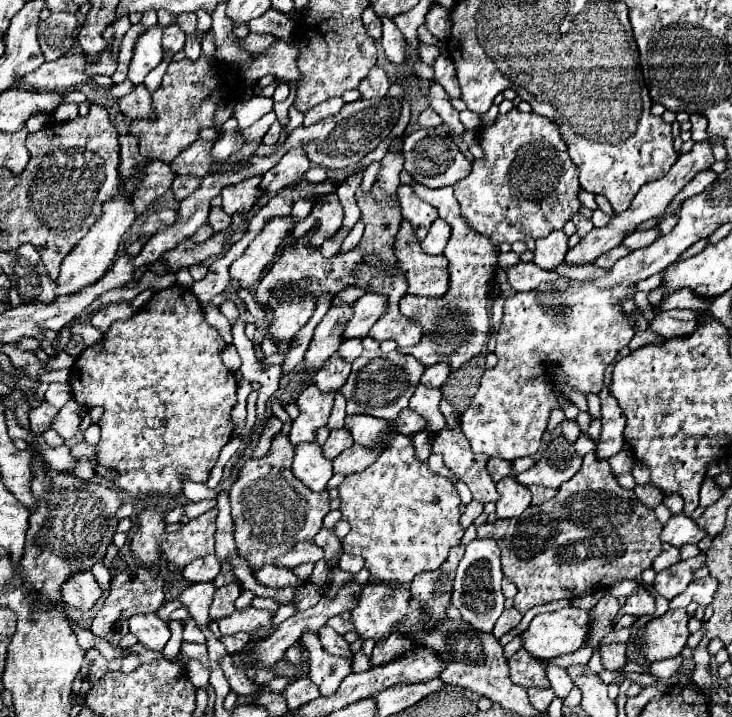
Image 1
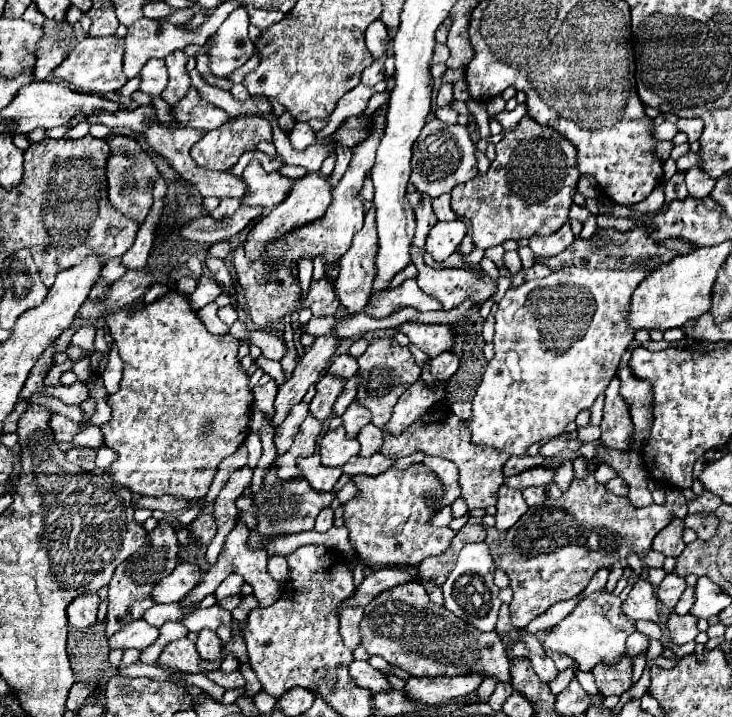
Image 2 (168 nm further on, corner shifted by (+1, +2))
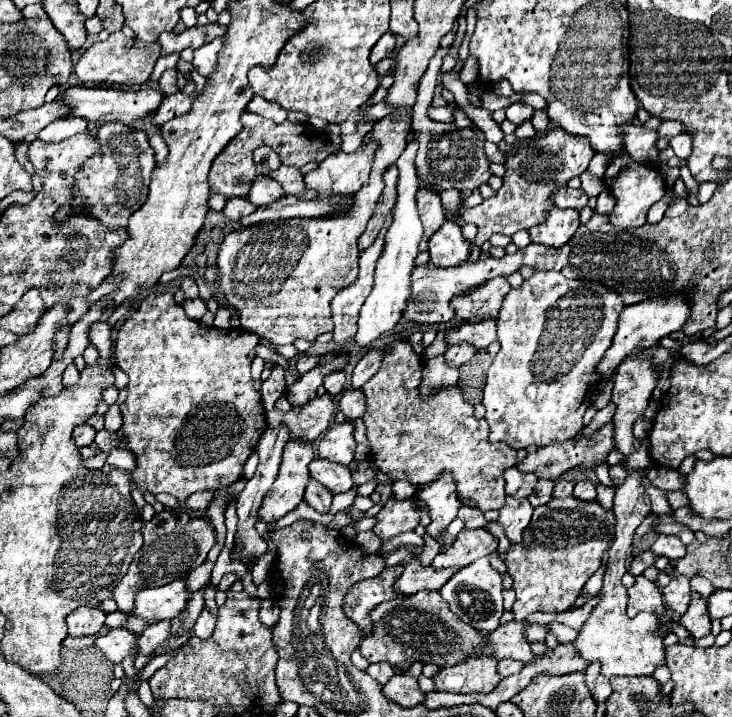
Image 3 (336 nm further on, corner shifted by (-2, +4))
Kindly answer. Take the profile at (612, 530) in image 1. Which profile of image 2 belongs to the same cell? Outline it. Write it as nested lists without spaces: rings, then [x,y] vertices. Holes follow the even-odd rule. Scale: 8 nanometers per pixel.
[[[588,471],[584,479],[574,477],[560,499],[548,499],[542,505],[530,507],[510,529],[498,531],[496,527],[484,527],[496,567],[510,577],[514,591],[510,603],[512,623],[526,627],[550,605],[574,599],[586,589],[600,567],[612,569],[614,563],[626,567],[630,553],[646,555],[658,531],[662,531],[672,517],[684,519],[686,515],[686,497],[676,487],[666,489],[664,505],[636,507],[628,497],[618,497],[608,491],[594,479],[594,471]]]

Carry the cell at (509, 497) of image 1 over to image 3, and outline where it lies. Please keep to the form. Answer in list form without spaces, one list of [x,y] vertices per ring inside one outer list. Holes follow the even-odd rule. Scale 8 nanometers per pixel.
[[[507,497],[507,503],[499,509],[499,525],[503,527],[505,535],[509,537],[511,543],[519,543],[519,545],[527,545],[523,541],[523,531],[529,525],[533,515],[533,507],[527,499],[515,499],[515,497]]]

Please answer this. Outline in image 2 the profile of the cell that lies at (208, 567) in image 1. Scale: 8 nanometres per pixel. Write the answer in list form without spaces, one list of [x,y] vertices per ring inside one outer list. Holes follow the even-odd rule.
[[[180,563],[168,577],[154,587],[154,603],[176,603],[184,599],[198,583],[202,571],[194,563]]]

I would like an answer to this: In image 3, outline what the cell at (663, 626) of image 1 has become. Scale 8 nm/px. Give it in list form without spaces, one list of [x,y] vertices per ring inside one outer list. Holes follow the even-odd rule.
[[[693,599],[687,613],[681,615],[681,623],[695,639],[705,637],[711,631],[711,619],[705,599]]]

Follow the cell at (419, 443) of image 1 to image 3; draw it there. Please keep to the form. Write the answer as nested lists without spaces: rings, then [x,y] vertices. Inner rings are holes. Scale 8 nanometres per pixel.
[[[399,479],[393,485],[393,497],[395,499],[413,499],[415,497],[415,487],[407,479]]]

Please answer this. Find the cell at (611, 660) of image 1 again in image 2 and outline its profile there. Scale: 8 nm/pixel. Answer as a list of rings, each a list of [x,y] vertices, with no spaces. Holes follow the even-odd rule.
[[[622,657],[618,663],[598,663],[598,667],[592,669],[596,677],[596,685],[602,695],[622,695],[632,687],[632,661],[628,657]]]

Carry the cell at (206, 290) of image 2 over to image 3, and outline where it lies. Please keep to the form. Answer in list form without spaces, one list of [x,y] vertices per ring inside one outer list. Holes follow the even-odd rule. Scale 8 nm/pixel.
[[[197,297],[197,299],[191,299],[191,301],[185,301],[183,309],[185,309],[187,317],[189,317],[189,319],[195,319],[195,321],[199,321],[199,319],[205,315],[205,311],[207,311],[205,301],[201,301],[199,297]]]

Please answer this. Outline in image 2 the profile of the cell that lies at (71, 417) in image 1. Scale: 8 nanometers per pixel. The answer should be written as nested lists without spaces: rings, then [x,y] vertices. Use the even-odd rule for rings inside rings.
[[[78,423],[78,433],[74,435],[72,439],[72,445],[74,447],[92,447],[92,449],[98,449],[104,445],[104,437],[102,437],[102,431],[98,425],[94,423]]]

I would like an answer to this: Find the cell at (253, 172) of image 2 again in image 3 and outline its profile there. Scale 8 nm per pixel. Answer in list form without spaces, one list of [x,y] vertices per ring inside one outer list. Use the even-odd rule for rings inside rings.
[[[281,165],[277,171],[269,171],[271,179],[277,179],[281,183],[281,187],[285,189],[287,195],[295,195],[295,197],[309,197],[309,199],[317,199],[317,191],[305,187],[305,175],[301,173],[299,167],[285,167]]]

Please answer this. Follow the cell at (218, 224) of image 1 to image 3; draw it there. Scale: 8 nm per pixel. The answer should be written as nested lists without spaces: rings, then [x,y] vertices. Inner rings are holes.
[[[233,199],[233,201],[227,201],[223,215],[229,219],[241,219],[245,215],[251,215],[253,211],[257,211],[257,205],[253,205],[249,199]]]

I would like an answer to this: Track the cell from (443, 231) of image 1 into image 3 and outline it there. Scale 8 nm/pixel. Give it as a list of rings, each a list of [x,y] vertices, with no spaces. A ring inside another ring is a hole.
[[[447,221],[429,239],[429,255],[435,267],[457,267],[469,259],[471,245],[465,241],[461,227],[453,221]]]

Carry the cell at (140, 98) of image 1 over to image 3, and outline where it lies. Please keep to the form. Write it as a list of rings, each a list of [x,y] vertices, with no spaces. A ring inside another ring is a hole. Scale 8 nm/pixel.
[[[263,175],[257,177],[257,181],[251,187],[251,193],[247,195],[247,199],[253,201],[255,205],[259,205],[259,207],[269,205],[273,201],[279,201],[281,197],[285,197],[283,187],[275,179],[269,179],[269,177],[263,177]]]

